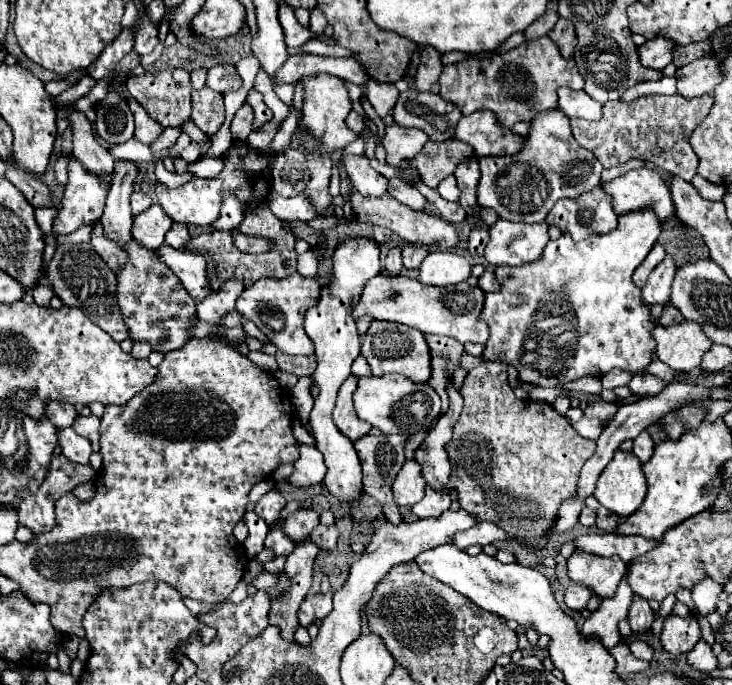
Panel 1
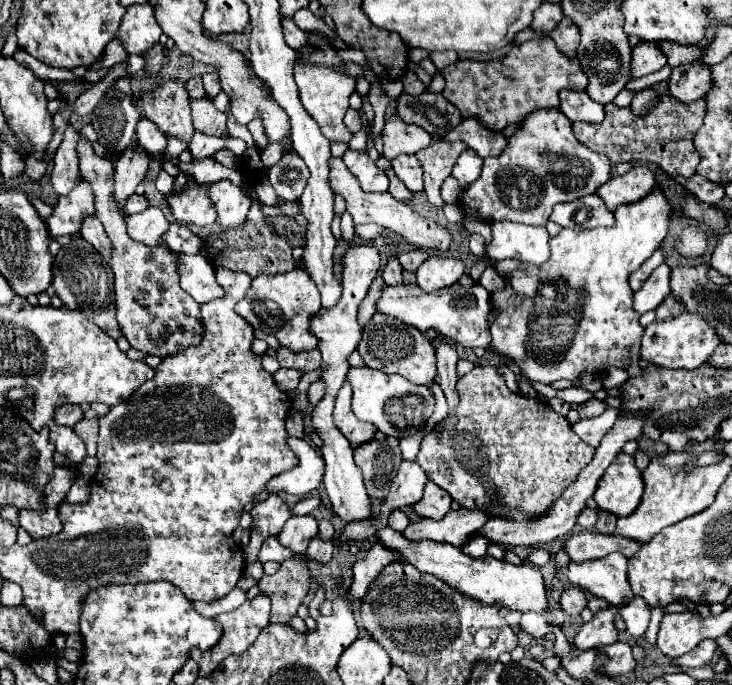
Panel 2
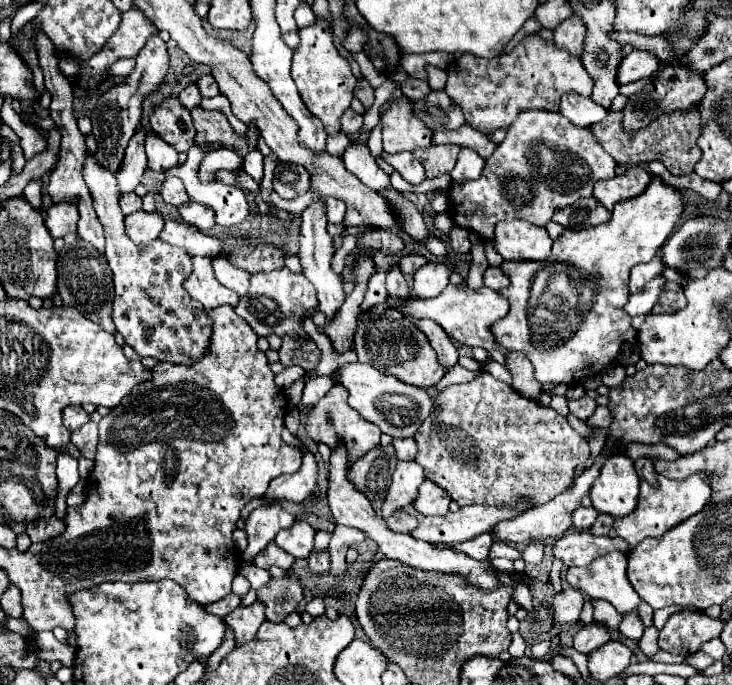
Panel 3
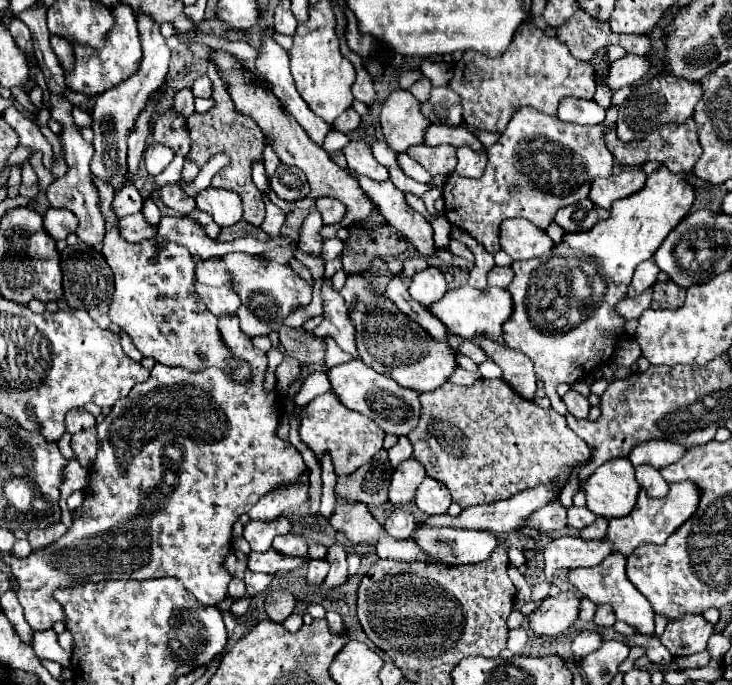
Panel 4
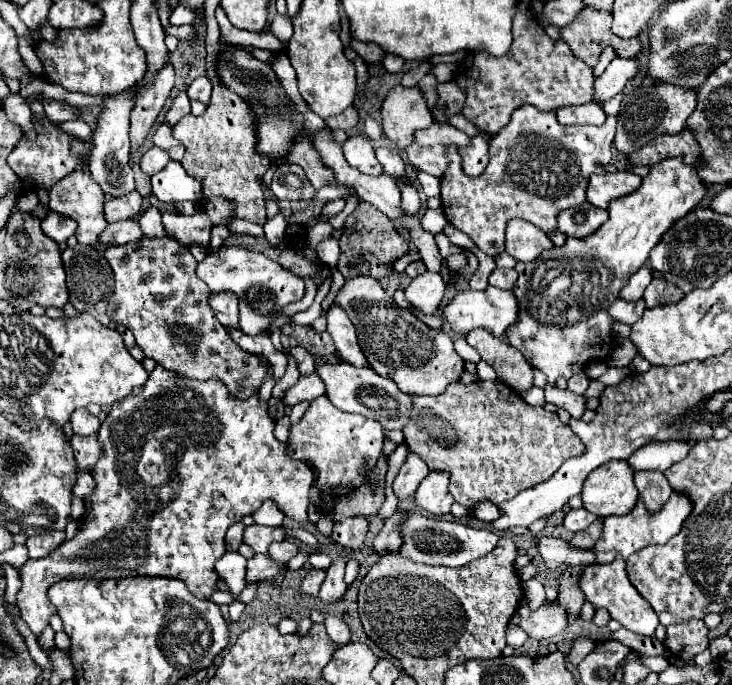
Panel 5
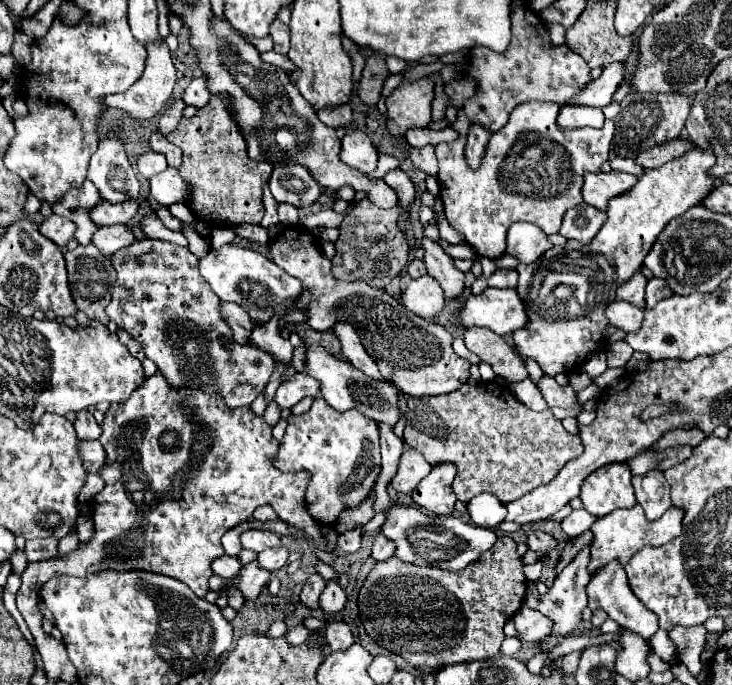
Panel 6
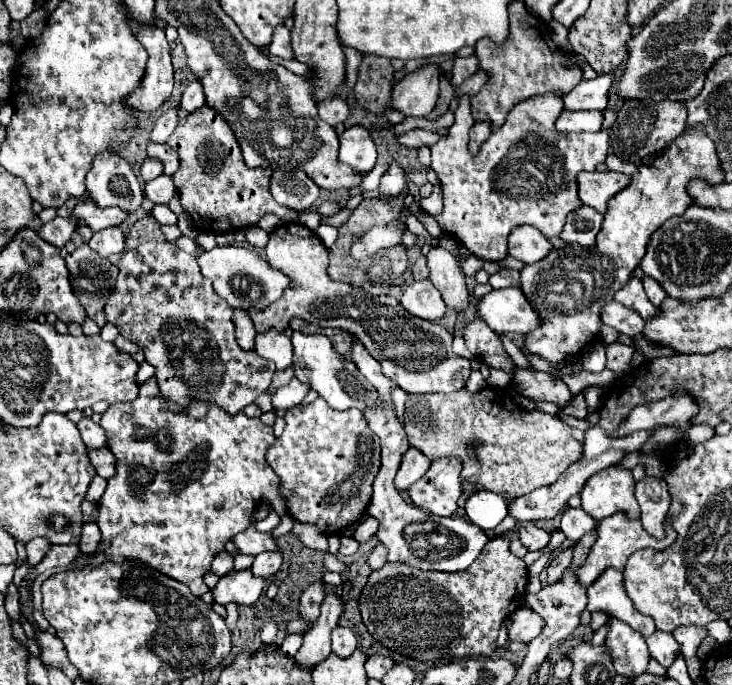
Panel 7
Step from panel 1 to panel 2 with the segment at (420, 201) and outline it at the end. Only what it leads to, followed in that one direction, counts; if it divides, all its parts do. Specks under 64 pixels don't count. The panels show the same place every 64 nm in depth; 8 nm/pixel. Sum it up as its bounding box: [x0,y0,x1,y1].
[386,168,413,202]

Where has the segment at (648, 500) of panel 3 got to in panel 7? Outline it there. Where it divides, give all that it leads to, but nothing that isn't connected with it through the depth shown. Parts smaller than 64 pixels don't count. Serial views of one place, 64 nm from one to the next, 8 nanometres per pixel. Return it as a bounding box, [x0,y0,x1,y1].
[574,512,678,588]

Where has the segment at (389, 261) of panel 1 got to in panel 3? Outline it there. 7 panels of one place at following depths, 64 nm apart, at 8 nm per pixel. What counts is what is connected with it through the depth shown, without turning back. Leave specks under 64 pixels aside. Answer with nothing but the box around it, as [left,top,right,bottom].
[386,266,412,300]

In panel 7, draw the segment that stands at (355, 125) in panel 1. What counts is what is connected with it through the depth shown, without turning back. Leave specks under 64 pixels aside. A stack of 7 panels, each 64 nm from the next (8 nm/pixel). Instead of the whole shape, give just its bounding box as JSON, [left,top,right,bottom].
[318,96,350,126]

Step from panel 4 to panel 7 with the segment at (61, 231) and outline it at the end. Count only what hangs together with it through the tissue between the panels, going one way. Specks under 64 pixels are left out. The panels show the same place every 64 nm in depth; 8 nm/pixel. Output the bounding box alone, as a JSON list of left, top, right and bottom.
[38,216,76,248]

